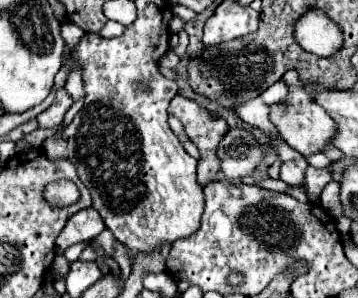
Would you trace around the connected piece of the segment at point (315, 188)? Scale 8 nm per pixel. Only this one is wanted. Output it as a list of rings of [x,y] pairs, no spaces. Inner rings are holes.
[[[308,165],[303,185],[306,187],[309,200],[312,202],[319,201],[323,188],[330,181],[332,181],[330,167],[317,169]]]

